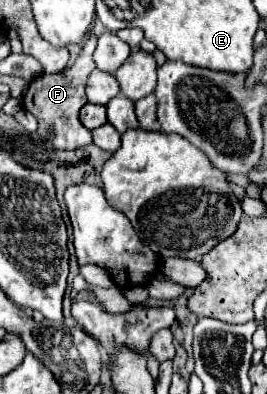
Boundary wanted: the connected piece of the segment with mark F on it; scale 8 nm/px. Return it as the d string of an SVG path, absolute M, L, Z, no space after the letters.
M91 36L83 46L81 54L77 56L77 60L73 62L73 66L67 66L67 74L39 76L29 84L29 90L23 96L23 108L29 110L39 122L37 134L49 140L57 150L77 150L79 146L91 144L91 132L79 122L79 110L87 102L85 82L89 72L95 68L93 62L95 46L97 46L97 36Z

